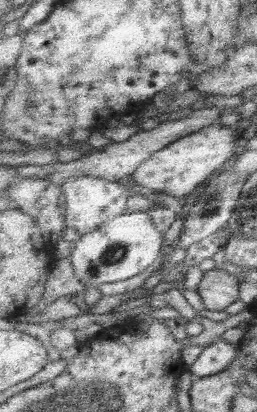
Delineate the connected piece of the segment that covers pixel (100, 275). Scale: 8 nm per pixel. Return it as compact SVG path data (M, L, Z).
M146 211L111 218L96 231L84 234L82 239L72 243L70 258L76 276L89 287L128 280L158 260L162 246L165 246L162 242L162 233Z

